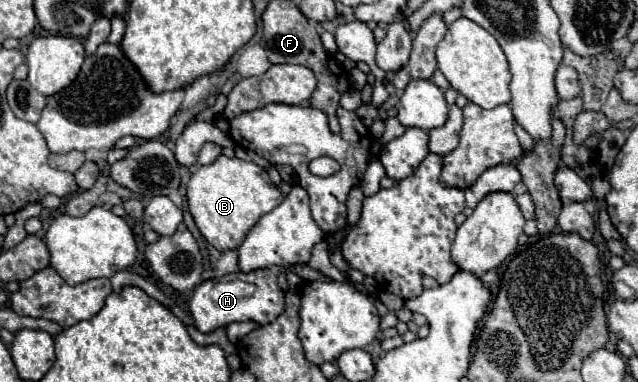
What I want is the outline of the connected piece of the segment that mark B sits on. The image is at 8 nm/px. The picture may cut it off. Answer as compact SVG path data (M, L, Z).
M224 154L208 166L198 166L186 186L186 198L198 230L220 252L236 250L248 230L284 200L262 166L240 158L226 158Z

